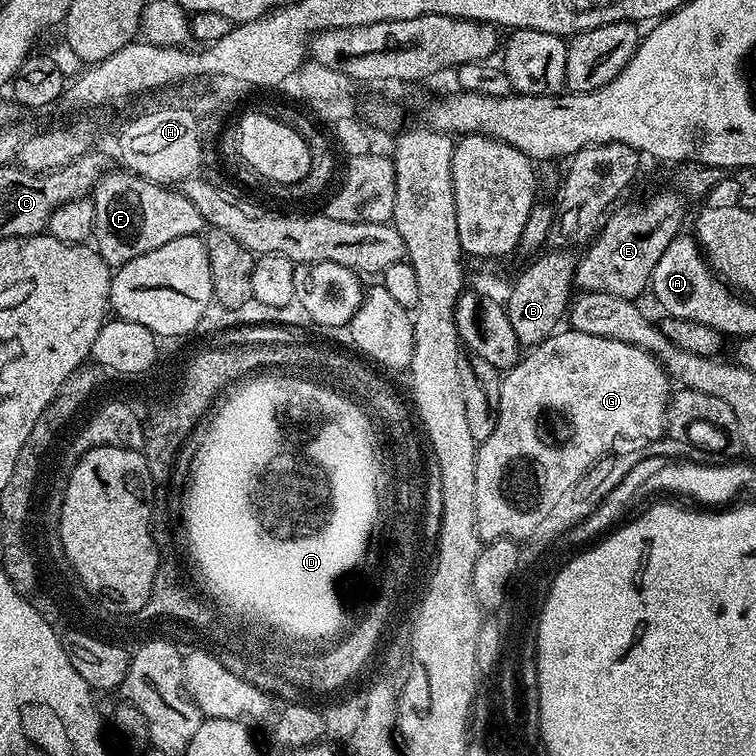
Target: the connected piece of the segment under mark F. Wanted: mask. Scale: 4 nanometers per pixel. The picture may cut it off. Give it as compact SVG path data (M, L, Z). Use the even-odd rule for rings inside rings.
M127 170L119 171L105 171L90 193L94 206L94 247L109 266L119 266L142 254L150 254L150 250L158 250L158 246L166 246L166 242L174 242L174 238L205 231L202 214L194 210L194 202L190 202L183 191L143 180Z

